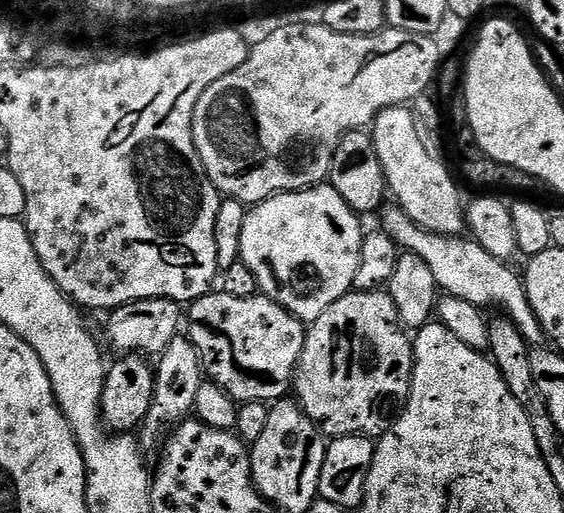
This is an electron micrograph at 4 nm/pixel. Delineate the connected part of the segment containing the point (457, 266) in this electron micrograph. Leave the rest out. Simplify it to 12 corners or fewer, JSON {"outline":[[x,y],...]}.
{"outline":[[399,205],[382,230],[437,288],[501,307],[526,342],[545,342],[519,270],[471,237],[427,231]]}

